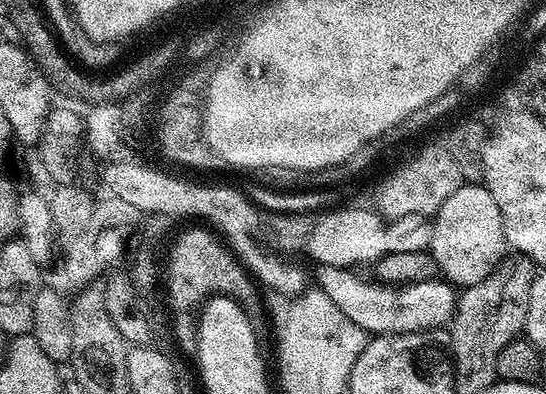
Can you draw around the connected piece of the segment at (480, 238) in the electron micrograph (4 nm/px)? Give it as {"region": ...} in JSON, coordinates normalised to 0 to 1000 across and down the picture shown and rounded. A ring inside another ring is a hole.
{"region":[[[848,464],[806,523],[793,553],[791,617],[784,635],[802,670],[804,695],[833,728],[870,723],[929,650],[930,624],[923,596],[923,566],[908,505],[883,464]]]}

